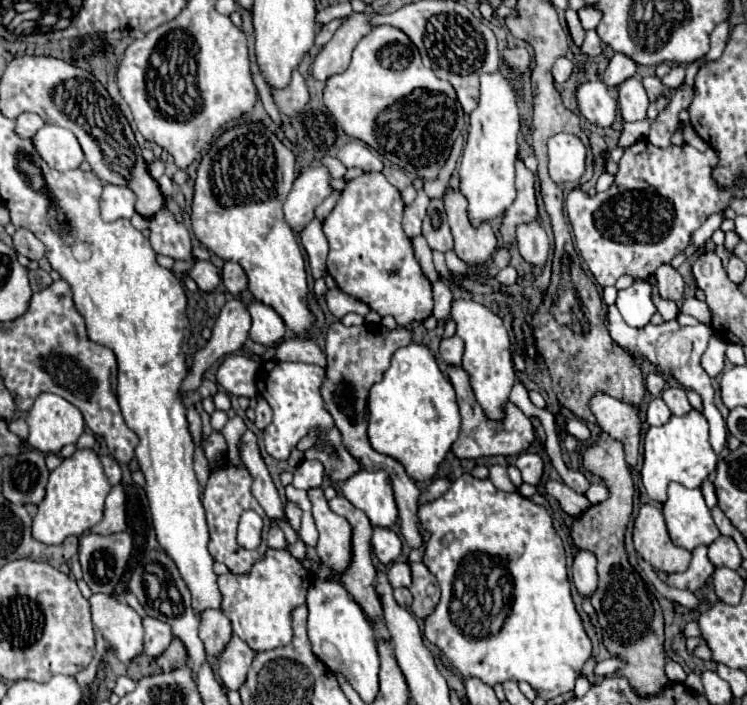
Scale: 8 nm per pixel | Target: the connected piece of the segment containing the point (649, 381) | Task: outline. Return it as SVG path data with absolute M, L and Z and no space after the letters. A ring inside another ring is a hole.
M652 372L652 374L646 376L646 388L648 388L648 392L650 392L652 396L660 396L662 390L664 390L664 384L666 384L666 382L664 382L662 376L656 374L656 372Z

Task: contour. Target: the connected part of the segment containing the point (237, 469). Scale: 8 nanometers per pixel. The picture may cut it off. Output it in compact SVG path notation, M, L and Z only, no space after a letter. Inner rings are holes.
M242 462L238 466L232 464L222 464L218 468L214 468L210 472L208 484L204 488L204 496L202 496L202 504L206 510L206 520L208 520L208 532L210 532L210 554L216 562L222 562L228 566L228 570L232 574L248 574L250 568L254 566L254 562L262 560L268 544L266 544L266 534L270 530L270 518L266 518L264 510L260 508L258 500L252 496L252 478L250 472L246 470L246 466L242 466ZM244 510L256 510L262 520L264 520L264 544L260 544L256 550L244 550L242 546L238 546L236 542L236 528L238 528L238 518L242 516Z

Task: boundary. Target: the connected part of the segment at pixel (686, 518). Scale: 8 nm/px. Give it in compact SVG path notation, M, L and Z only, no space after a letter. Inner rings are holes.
M670 482L662 514L672 542L680 548L694 550L700 544L708 546L720 536L700 488L690 490L678 482Z

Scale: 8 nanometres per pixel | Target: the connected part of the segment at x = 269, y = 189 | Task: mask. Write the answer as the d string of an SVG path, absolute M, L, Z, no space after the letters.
M242 122L224 130L202 156L194 178L194 200L192 200L192 230L196 238L222 260L238 262L248 276L248 290L252 296L272 306L296 336L306 336L314 318L306 308L306 264L294 232L286 226L282 204L296 180L296 154L286 148L274 132L262 122Z

